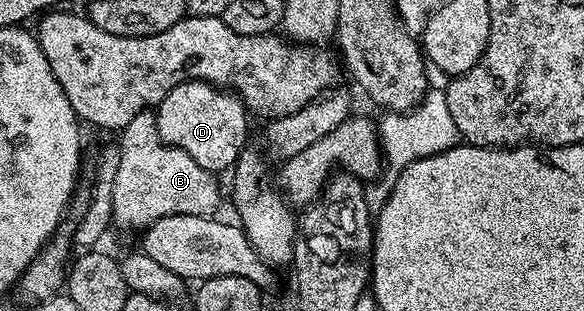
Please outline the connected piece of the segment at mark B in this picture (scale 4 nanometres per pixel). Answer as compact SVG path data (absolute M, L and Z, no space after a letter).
M143 110L137 116L133 116L133 120L129 120L129 124L125 124L123 130L118 131L117 145L119 147L119 163L117 164L117 177L113 180L113 200L111 201L111 216L116 227L120 226L123 230L139 230L146 231L148 226L152 226L159 218L165 216L173 216L174 214L196 214L202 218L214 215L215 209L219 206L219 182L214 173L205 168L201 168L201 164L197 164L197 160L193 160L193 156L189 156L186 152L181 152L181 148L173 148L169 144L165 144L165 140L161 140L161 136L155 127L155 116L151 110Z

